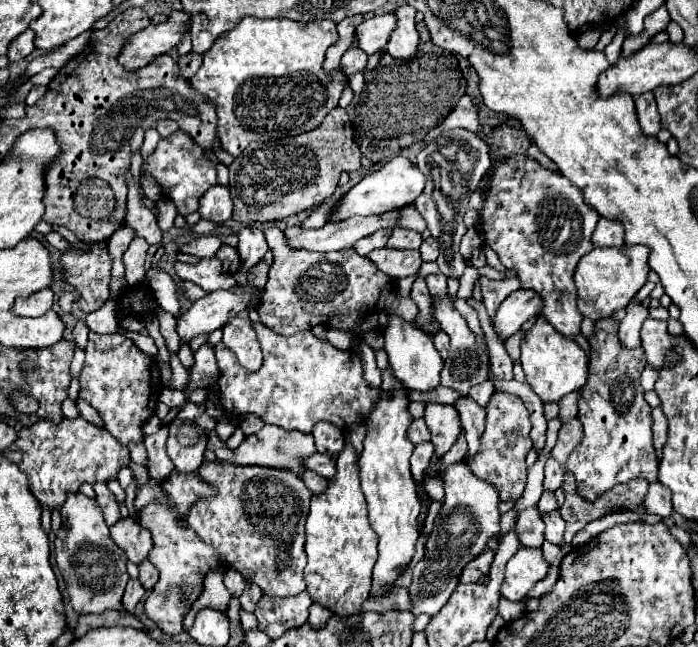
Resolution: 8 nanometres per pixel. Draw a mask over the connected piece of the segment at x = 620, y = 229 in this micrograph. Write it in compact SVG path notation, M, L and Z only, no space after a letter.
M600 217L592 233L594 247L624 247L624 225L616 219Z

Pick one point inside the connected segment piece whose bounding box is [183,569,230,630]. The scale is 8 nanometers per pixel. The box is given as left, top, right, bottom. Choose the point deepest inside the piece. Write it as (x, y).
(215, 595)

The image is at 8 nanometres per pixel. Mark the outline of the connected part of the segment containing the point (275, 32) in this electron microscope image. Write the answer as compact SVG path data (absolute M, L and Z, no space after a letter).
M244 17L236 29L224 33L190 79L192 87L216 105L222 149L238 157L252 141L294 137L320 127L348 87L344 71L324 71L326 51L336 41L334 21L298 23L286 17Z

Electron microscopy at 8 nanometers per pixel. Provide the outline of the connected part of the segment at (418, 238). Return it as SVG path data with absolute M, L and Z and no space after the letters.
M396 227L388 239L388 247L392 249L420 249L422 245L422 235L412 229L402 229Z

